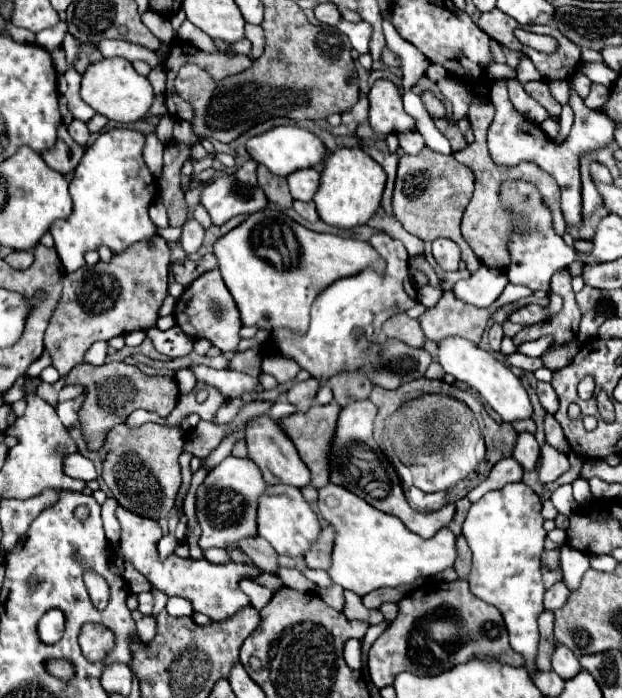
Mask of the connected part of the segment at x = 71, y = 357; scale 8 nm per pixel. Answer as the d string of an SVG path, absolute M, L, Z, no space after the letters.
M157 236L149 242L135 242L125 254L113 256L107 264L97 262L95 266L83 266L81 270L67 274L63 298L45 330L45 352L51 356L53 368L65 376L73 366L83 362L85 352L93 342L153 328L167 296L169 266L171 248Z

